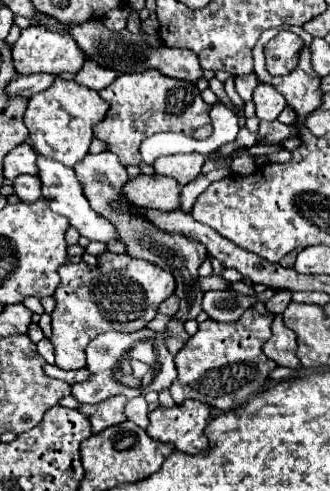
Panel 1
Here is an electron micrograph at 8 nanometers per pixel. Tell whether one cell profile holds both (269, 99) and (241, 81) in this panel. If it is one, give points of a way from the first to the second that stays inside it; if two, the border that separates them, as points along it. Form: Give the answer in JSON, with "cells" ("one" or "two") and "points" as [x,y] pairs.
{"cells":"two","points":[[252,104],[254,90],[256,89],[256,86],[258,86],[259,83]]}

